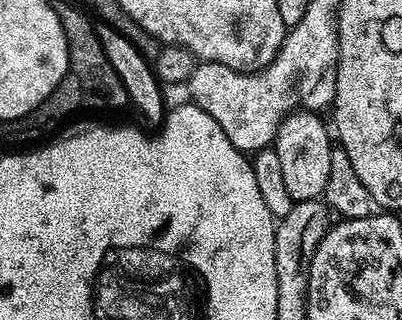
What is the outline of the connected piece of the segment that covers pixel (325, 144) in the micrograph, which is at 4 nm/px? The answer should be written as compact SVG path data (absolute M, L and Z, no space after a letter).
M313 110L292 112L279 126L277 139L271 145L279 154L279 163L283 166L283 182L287 186L287 194L291 194L295 202L324 197L327 177L331 174L331 154L335 144L327 124L325 129L324 122L317 116L320 115Z

